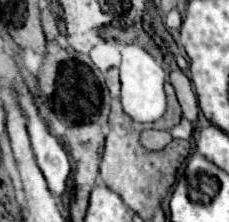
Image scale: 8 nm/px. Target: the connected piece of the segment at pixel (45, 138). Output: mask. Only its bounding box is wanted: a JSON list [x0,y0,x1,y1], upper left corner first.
[19,86,71,196]

